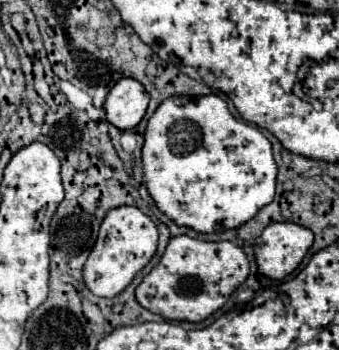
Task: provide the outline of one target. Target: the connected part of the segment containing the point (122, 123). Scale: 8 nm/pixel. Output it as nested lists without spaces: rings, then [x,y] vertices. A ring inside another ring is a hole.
[[[121,79],[105,99],[107,121],[117,129],[133,129],[143,119],[149,105],[145,87],[135,79]]]

